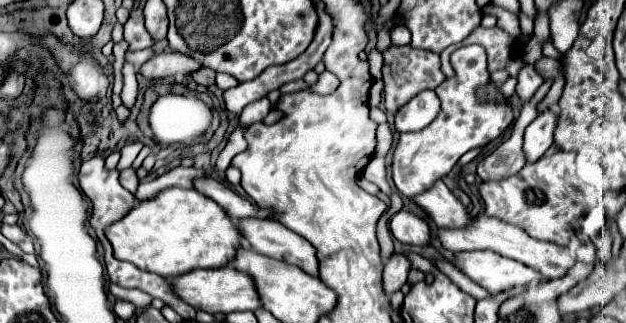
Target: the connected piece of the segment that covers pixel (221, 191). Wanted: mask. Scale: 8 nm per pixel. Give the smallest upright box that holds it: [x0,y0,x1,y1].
[196,177,274,221]

